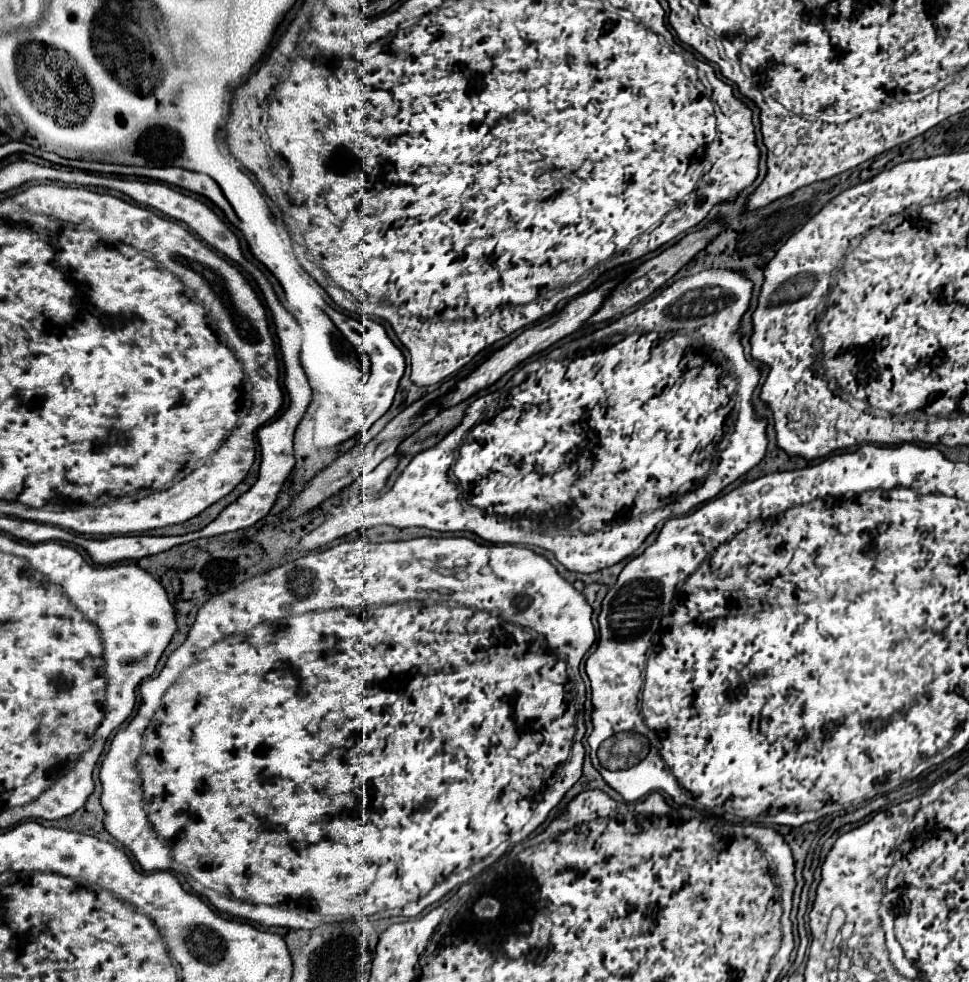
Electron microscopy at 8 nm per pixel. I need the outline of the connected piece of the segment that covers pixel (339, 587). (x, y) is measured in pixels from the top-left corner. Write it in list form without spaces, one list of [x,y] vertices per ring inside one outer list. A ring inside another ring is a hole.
[[[452,536],[417,537],[385,543],[357,539],[293,559],[263,575],[255,575],[225,593],[213,595],[199,609],[189,637],[169,655],[163,671],[139,687],[139,711],[125,729],[117,731],[109,753],[101,763],[103,825],[135,855],[143,871],[176,871],[186,878],[195,893],[207,899],[219,912],[255,921],[263,927],[317,929],[324,923],[332,923],[333,918],[342,923],[371,917],[387,909],[390,916],[417,917],[431,903],[437,903],[457,885],[480,875],[528,837],[579,781],[585,757],[581,745],[585,735],[585,685],[579,675],[579,661],[593,641],[595,629],[585,595],[567,583],[543,555],[525,547],[477,543],[466,537]],[[439,589],[447,590],[447,595],[453,595],[453,601],[459,605],[423,601],[423,593],[435,593]]]

